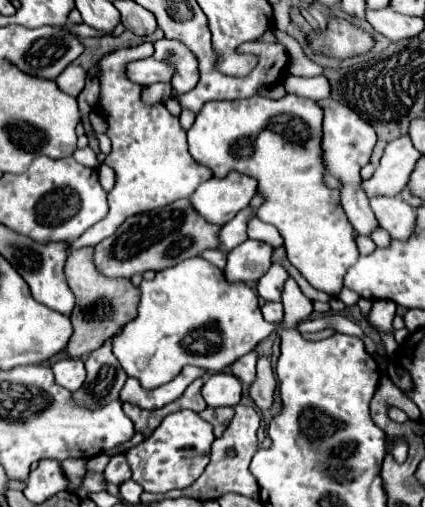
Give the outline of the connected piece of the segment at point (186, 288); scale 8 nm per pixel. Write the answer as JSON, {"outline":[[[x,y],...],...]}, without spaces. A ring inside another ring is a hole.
{"outline":[[[189,258],[171,268],[159,270],[153,280],[141,282],[139,314],[121,330],[119,336],[113,338],[113,354],[121,362],[127,376],[137,378],[145,390],[153,390],[173,380],[183,370],[183,366],[189,364],[221,372],[225,366],[233,364],[237,358],[253,350],[263,338],[277,330],[279,324],[269,324],[263,320],[259,296],[251,286],[247,286],[245,282],[225,280],[223,270],[219,270],[205,258]]]}

